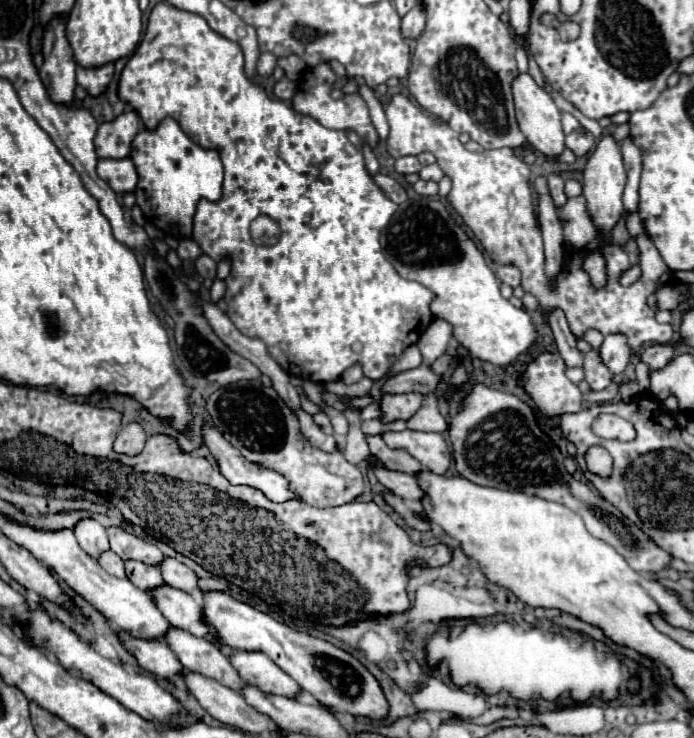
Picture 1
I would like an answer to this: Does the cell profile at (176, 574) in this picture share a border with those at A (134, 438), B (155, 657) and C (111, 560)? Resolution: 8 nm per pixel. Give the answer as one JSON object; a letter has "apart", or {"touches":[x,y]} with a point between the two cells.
{"A":"apart","B":"apart","C":"apart"}

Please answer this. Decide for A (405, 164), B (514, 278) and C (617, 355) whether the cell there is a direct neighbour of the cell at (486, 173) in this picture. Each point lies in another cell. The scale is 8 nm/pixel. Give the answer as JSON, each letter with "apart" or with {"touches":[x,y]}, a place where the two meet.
{"A":{"touches":[406,155]},"B":{"touches":[512,265]},"C":{"touches":[626,341]}}

